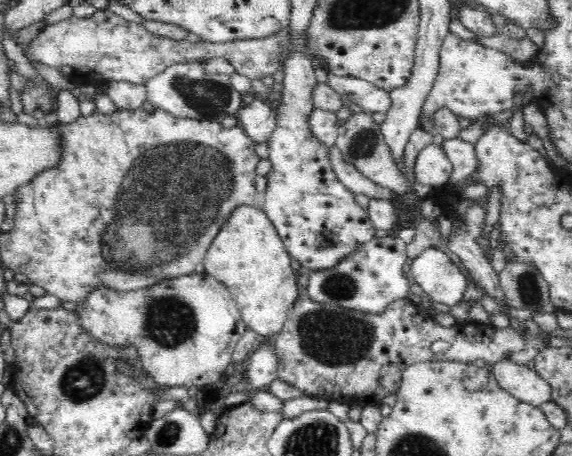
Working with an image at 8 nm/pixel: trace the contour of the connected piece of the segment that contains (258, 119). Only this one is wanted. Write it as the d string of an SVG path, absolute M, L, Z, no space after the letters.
M256 97L249 105L237 110L238 126L245 137L253 143L263 143L268 138L274 126L273 105L270 101Z

